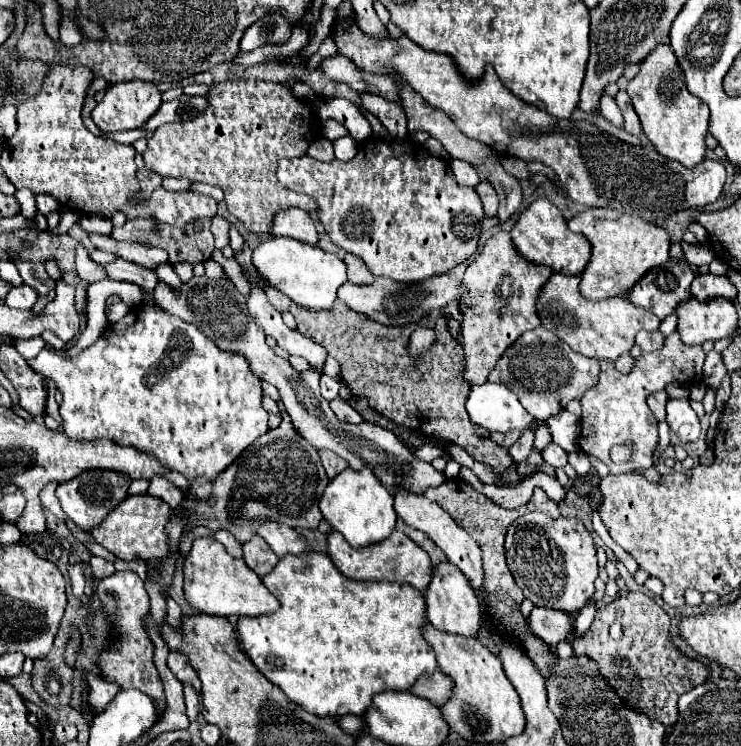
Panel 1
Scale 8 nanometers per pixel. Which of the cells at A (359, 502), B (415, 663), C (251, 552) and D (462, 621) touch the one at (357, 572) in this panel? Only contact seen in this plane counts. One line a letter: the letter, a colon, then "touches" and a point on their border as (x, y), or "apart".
A: touches (361, 546)
B: touches (371, 580)
C: apart
D: touches (430, 579)

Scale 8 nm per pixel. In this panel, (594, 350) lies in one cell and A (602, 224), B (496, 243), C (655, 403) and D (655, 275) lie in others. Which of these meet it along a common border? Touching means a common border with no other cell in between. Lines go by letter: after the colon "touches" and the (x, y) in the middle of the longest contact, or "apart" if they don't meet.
A: touches (594, 300)
B: touches (538, 297)
C: apart
D: touches (642, 307)

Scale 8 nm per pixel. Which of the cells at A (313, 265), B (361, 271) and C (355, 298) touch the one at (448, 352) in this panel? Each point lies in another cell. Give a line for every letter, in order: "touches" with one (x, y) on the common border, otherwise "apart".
A: touches (299, 304)
B: apart
C: touches (367, 315)

